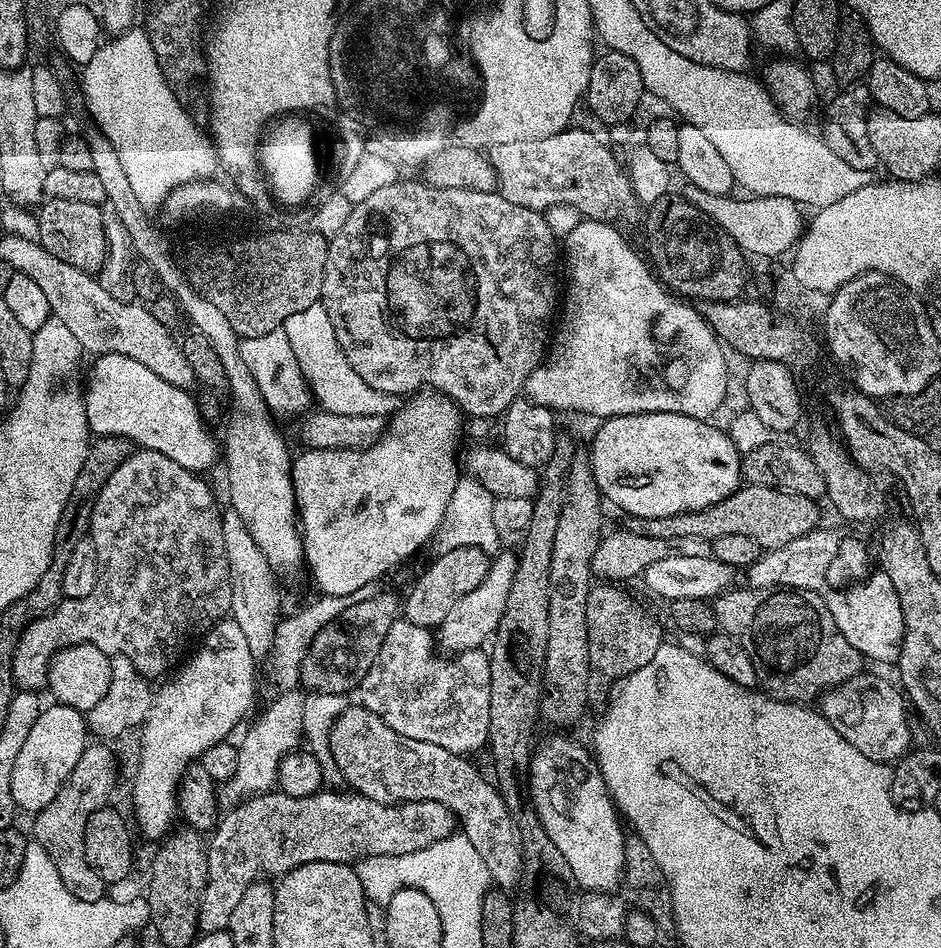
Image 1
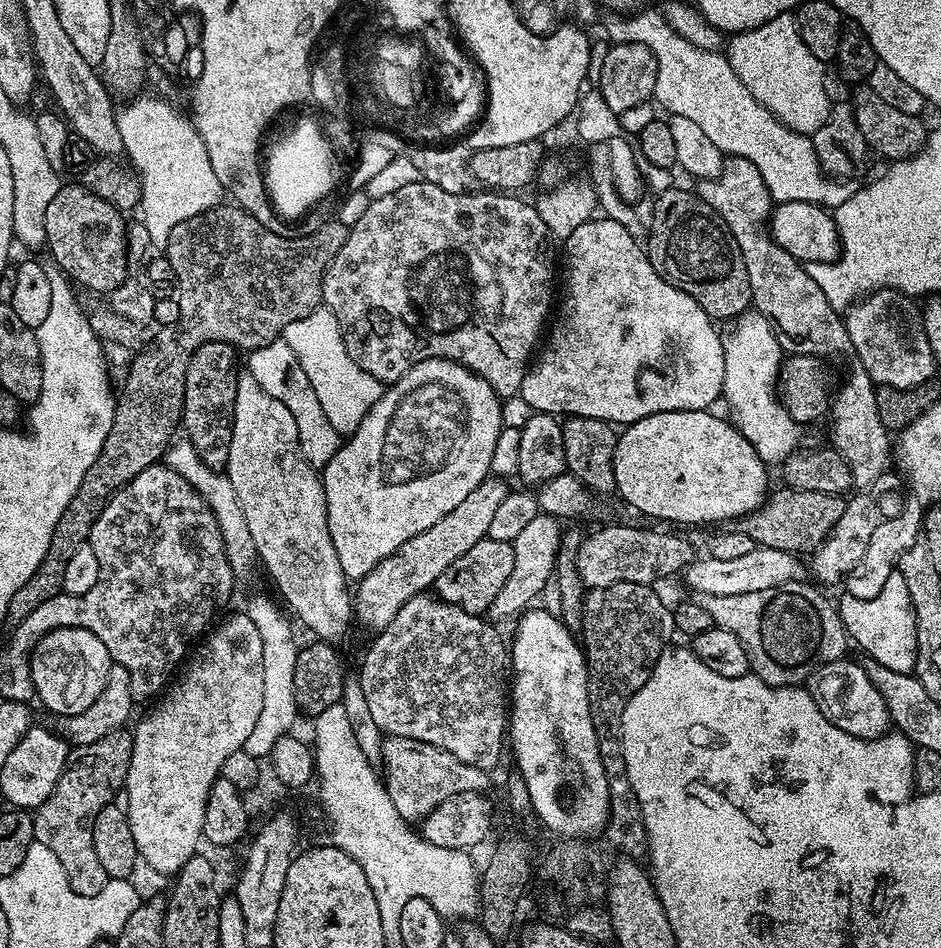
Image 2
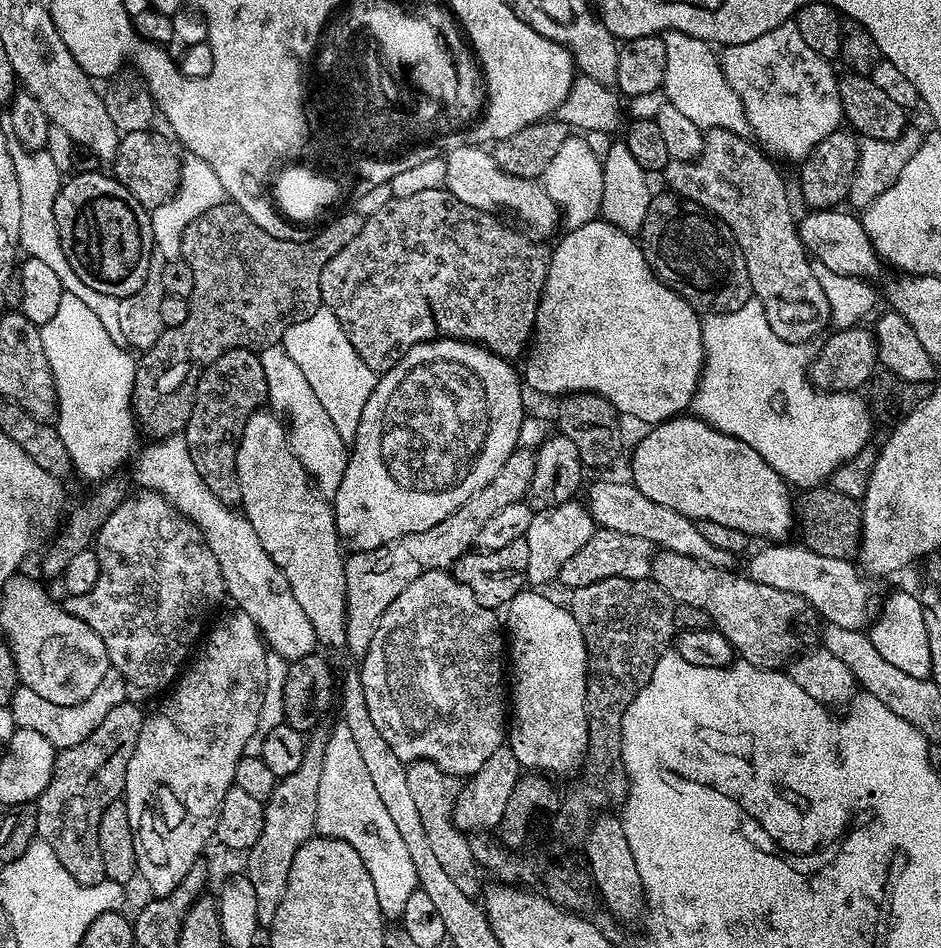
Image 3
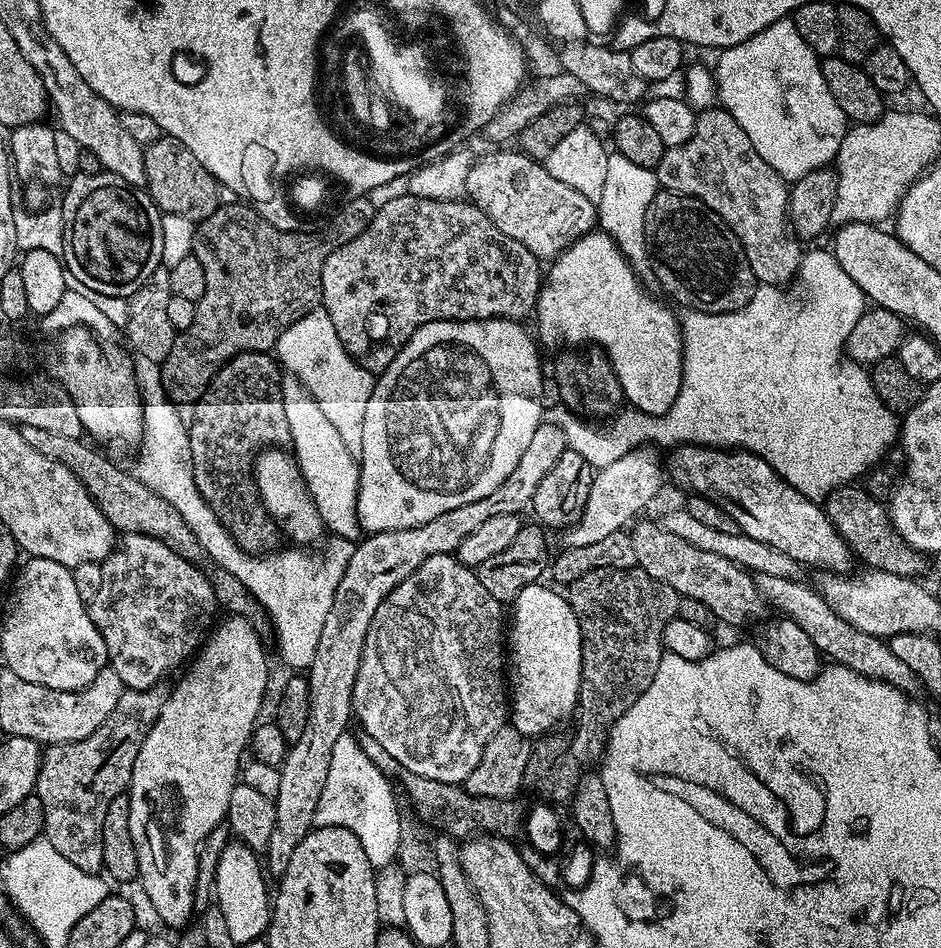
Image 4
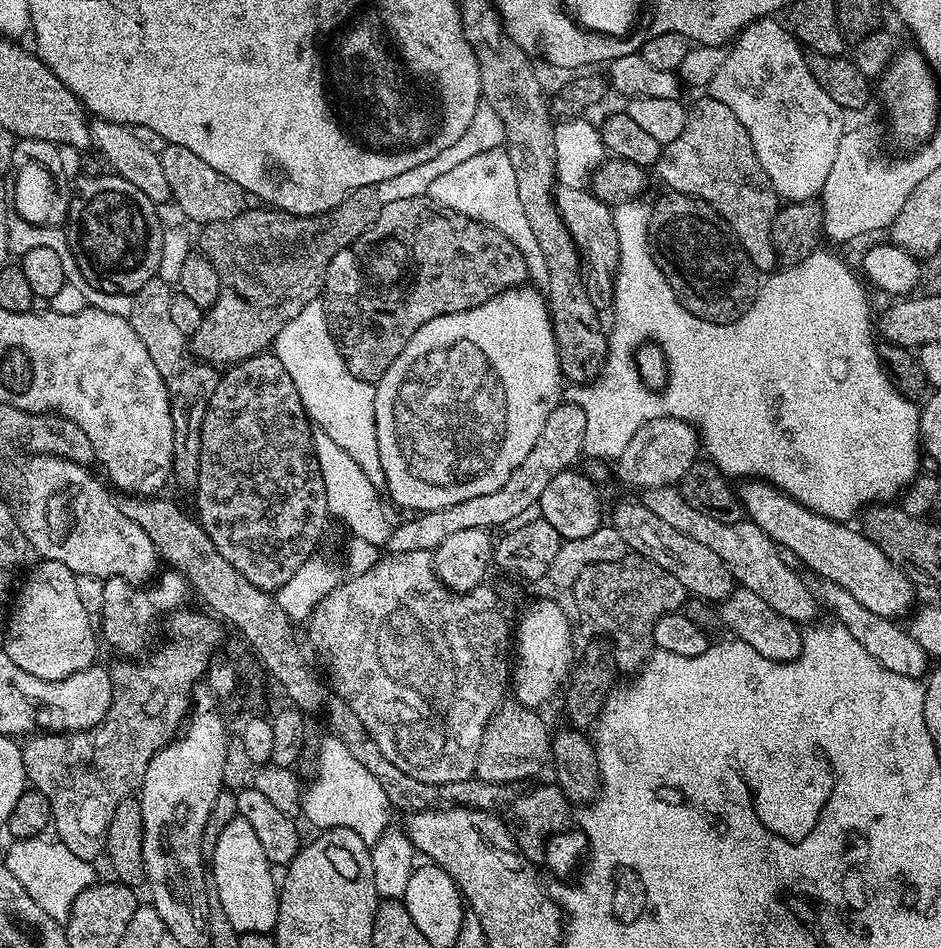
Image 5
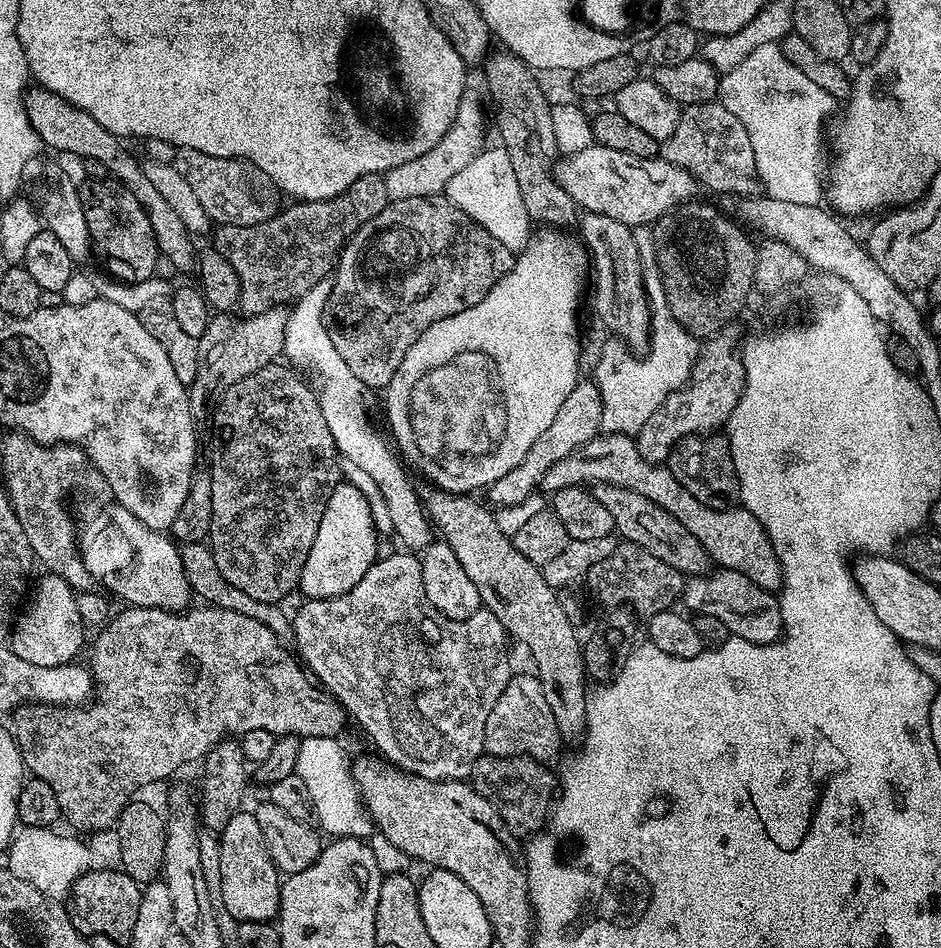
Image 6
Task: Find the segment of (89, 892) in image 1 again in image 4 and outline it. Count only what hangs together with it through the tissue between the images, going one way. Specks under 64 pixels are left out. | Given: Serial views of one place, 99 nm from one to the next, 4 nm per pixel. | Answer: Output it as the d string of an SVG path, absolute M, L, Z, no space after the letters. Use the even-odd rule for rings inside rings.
M159 687L146 692L125 690L118 706L85 740L49 744L40 757L35 796L44 807L43 835L78 870L99 873L102 862L102 822L114 798L125 795L132 782L134 762L152 723L164 706L165 693Z

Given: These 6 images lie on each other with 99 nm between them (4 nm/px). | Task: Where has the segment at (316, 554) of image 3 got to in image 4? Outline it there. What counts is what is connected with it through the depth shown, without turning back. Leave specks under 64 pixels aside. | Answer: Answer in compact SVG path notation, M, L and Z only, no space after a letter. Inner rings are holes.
M280 446L258 452L256 462L252 465L252 478L256 481L260 501L264 503L268 515L272 517L279 531L285 532L296 543L293 545L312 546L308 544L314 543L320 535L325 535L326 529L318 514L318 506L314 506L310 498L306 482L302 478L299 466L296 465L295 455Z

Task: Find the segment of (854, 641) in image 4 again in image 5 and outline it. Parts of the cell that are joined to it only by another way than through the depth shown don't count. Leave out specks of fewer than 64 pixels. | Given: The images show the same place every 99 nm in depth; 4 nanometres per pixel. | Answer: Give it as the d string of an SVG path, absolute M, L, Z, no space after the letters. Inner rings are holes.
M676 486L645 488L642 492L642 502L650 510L654 510L654 514L662 518L662 522L667 522L668 525L674 526L674 530L686 534L686 538L694 538L694 542L714 550L714 554L718 554L718 558L726 562L733 581L738 582L739 587L758 594L758 598L762 598L770 606L774 606L774 610L778 610L782 618L790 618L795 624L801 626L817 619L818 600L814 592L812 597L811 590L783 560L785 557L781 549L757 524L753 524L747 518L733 524L718 522L715 518L706 518L702 510L694 510L694 506L687 504L682 498L679 487Z

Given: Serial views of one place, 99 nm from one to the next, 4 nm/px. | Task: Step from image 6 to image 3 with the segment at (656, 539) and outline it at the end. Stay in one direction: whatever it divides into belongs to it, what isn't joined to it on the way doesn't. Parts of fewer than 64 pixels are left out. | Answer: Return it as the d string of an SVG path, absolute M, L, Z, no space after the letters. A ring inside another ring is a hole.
M660 550L653 555L650 579L659 588L666 590L668 597L676 604L686 603L704 610L712 619L711 627L717 628L731 642L733 653L745 664L780 670L793 658L811 649L821 639L822 621L810 606L810 602L806 602L806 598L798 594L790 594L786 590L774 590L774 586L762 586L747 574L735 576L736 574L735 571L726 568L715 568L704 564L686 554Z

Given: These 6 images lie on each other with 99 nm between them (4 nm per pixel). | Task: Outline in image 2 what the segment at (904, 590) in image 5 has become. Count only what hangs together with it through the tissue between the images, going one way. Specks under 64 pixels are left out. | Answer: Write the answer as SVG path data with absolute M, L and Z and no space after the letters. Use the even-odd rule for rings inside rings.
M682 410L681 412L663 412L662 414L650 414L650 418L642 418L638 422L634 422L633 424L627 425L617 435L616 438L616 449L614 450L614 458L612 459L612 469L614 470L614 482L616 483L616 492L618 493L618 496L621 496L622 499L625 500L626 503L629 504L632 508L637 508L638 511L641 512L644 516L653 516L656 520L669 520L672 524L716 524L712 526L720 526L723 524L720 524L725 520L725 522L731 522L733 520L740 519L741 516L749 516L751 512L754 510L758 510L763 504L766 499L766 497L769 495L770 487L768 488L768 472L766 469L766 461L762 457L759 456L759 454L754 450L754 446L752 443L750 443L747 438L741 434L736 429L735 424L732 423L731 419L725 418L723 415L715 416L715 411L712 410L705 410L702 412L699 412L698 410Z

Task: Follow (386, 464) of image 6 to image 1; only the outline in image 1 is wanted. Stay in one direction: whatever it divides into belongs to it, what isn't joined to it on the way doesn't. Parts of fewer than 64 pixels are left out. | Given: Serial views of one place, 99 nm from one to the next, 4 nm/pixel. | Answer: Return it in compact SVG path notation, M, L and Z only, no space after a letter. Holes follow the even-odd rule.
M321 303L306 306L306 310L298 310L298 314L290 314L282 325L286 338L290 338L290 350L294 350L294 358L298 358L298 366L302 366L302 374L312 391L312 399L323 411L330 414L360 414L362 416L383 416L384 408L395 413L392 396L382 390L374 390L354 371L354 366L346 362L346 354L342 354L342 346L338 346L338 338L334 328L330 326L330 314L326 314Z

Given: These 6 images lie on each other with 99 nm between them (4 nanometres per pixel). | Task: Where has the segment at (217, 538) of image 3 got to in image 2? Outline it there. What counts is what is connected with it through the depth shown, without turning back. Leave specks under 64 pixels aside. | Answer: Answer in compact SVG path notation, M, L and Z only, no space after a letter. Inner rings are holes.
M186 438L177 439L175 443L167 449L166 463L169 468L174 469L210 506L214 518L218 518L218 530L222 530L224 539L224 549L228 555L228 561L233 573L240 574L243 568L248 568L257 559L254 538L250 538L250 530L246 527L246 518L242 515L242 506L238 506L238 494L234 494L234 486L230 486L230 478L226 474L221 474L217 469L206 466L202 458L198 458L198 450Z

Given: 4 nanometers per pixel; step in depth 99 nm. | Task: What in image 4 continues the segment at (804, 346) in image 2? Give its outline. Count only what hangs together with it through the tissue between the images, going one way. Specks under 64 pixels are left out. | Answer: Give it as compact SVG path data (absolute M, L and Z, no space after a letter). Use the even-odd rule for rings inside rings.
M713 106L703 109L697 115L692 137L682 146L665 148L662 162L658 162L654 171L657 185L663 191L677 192L680 196L695 196L707 208L714 210L714 214L718 214L718 218L722 218L722 222L726 222L730 230L734 230L746 254L746 262L750 262L750 270L754 270L760 284L788 286L795 281L796 271L800 268L802 244L788 222L789 185L758 155L750 138L746 138L746 130L742 130L742 126L734 122L725 108Z

